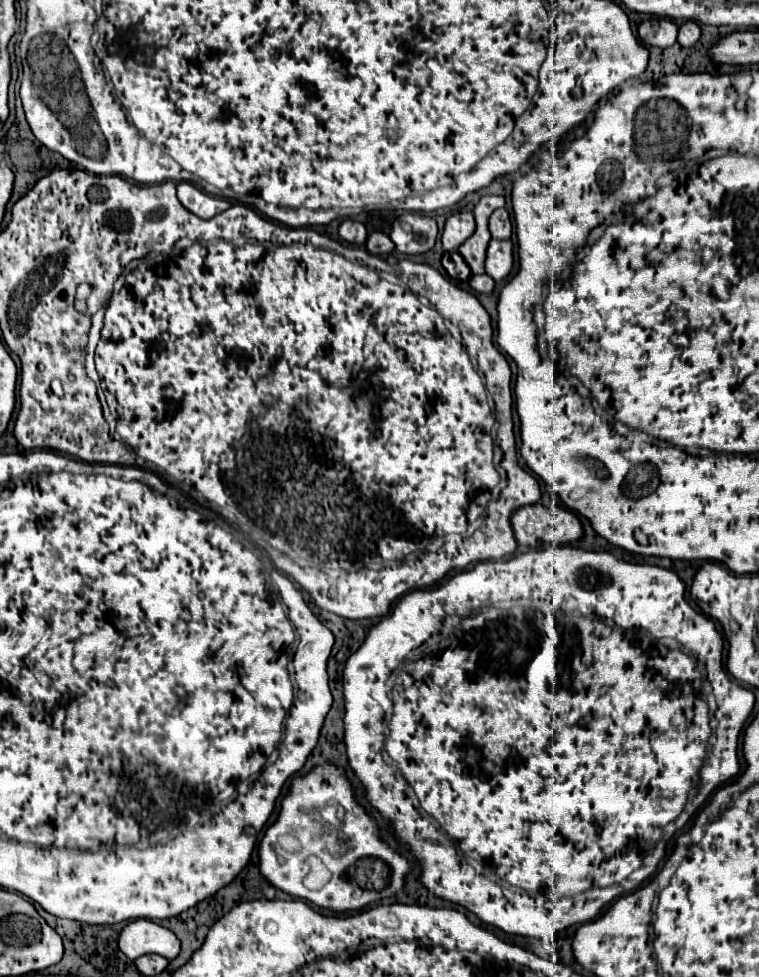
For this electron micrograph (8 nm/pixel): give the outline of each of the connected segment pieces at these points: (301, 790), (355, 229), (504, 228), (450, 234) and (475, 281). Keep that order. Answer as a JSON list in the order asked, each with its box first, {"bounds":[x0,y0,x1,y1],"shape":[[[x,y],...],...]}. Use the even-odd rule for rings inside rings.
[{"bounds":[258,762,415,912],"shape":[[[333,762],[317,764],[305,776],[299,776],[291,782],[289,792],[281,802],[279,818],[273,826],[267,828],[259,843],[258,854],[259,872],[269,884],[329,912],[361,910],[383,898],[397,896],[405,888],[405,878],[415,870],[415,864],[409,856],[391,850],[391,846],[381,840],[375,816],[371,816],[371,812],[357,802],[351,780],[347,780],[347,774]],[[313,860],[319,860],[323,868],[329,870],[329,880],[309,884]]]},{"bounds":[339,220,367,246],"shape":[[[343,220],[341,226],[339,226],[339,236],[343,240],[347,240],[349,244],[357,244],[357,246],[363,246],[367,242],[367,228],[361,224],[361,222],[355,222],[355,220]]]},{"bounds":[489,208,511,240],"shape":[[[499,208],[497,212],[493,212],[491,220],[489,220],[489,232],[495,240],[509,240],[511,236],[511,220],[509,220],[509,212],[505,208]]]},{"bounds":[443,212,475,252],"shape":[[[461,212],[461,214],[453,214],[447,218],[445,228],[443,228],[443,248],[447,252],[457,250],[469,236],[473,236],[475,232],[475,220],[471,212]]]},{"bounds":[469,274,495,294],"shape":[[[481,274],[481,276],[471,276],[471,278],[469,278],[469,286],[471,286],[475,292],[479,292],[479,294],[491,294],[495,282],[493,282],[491,276]]]}]

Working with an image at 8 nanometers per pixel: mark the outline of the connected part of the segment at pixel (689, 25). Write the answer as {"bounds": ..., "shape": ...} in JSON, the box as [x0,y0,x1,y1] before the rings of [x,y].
{"bounds":[677,22,701,48],"shape":[[[685,22],[685,24],[679,28],[679,38],[677,38],[677,42],[679,42],[681,46],[689,48],[689,46],[693,46],[693,44],[699,40],[699,36],[701,36],[699,26],[697,26],[695,22]]]}

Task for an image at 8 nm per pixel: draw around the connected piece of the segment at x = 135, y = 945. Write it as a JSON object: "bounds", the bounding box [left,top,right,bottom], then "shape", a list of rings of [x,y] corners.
{"bounds":[119,918,179,960],"shape":[[[141,918],[121,930],[119,948],[129,960],[135,960],[143,954],[159,954],[167,960],[173,960],[179,954],[179,938],[169,928]]]}

